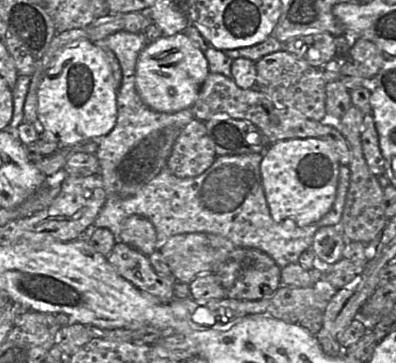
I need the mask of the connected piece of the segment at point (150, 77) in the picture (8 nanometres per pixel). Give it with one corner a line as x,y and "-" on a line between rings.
184,32
173,36
162,35
147,43
140,52
135,86
141,100
149,108
157,112
175,113
192,107
209,72
204,52

